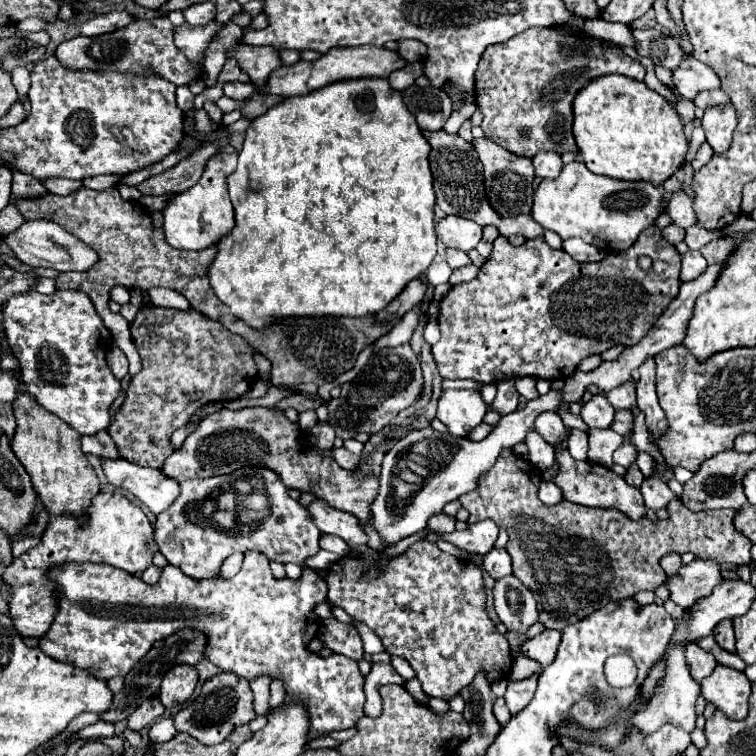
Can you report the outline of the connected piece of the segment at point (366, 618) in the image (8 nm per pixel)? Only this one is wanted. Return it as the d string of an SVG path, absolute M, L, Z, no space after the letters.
M431 540L415 542L409 550L405 550L399 558L391 560L387 566L381 566L385 572L373 582L361 582L361 574L369 566L361 556L347 554L339 560L339 564L331 566L331 576L327 576L327 600L335 606L341 606L349 616L367 624L383 642L387 654L397 654L405 658L415 670L417 678L423 684L427 696L437 696L443 700L453 698L461 688L471 684L477 674L485 674L489 682L503 680L511 672L511 650L505 636L495 630L487 608L485 608L485 586L483 572L479 566L457 560L455 556L437 548Z

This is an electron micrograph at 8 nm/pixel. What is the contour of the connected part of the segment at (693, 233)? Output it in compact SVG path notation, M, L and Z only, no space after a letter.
M687 228L687 234L685 234L685 244L689 246L689 250L699 250L703 248L707 242L715 240L715 234L713 232L707 232L703 228Z

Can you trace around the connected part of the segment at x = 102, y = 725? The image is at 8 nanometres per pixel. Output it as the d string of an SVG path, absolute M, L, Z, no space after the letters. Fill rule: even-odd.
M99 720L97 724L81 728L73 738L83 738L83 740L87 740L87 738L109 738L113 734L115 734L115 724Z

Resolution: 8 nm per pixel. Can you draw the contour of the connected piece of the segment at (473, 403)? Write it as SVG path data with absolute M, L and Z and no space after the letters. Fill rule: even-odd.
M445 390L439 398L437 418L451 434L467 436L481 424L485 410L485 402L477 390Z

